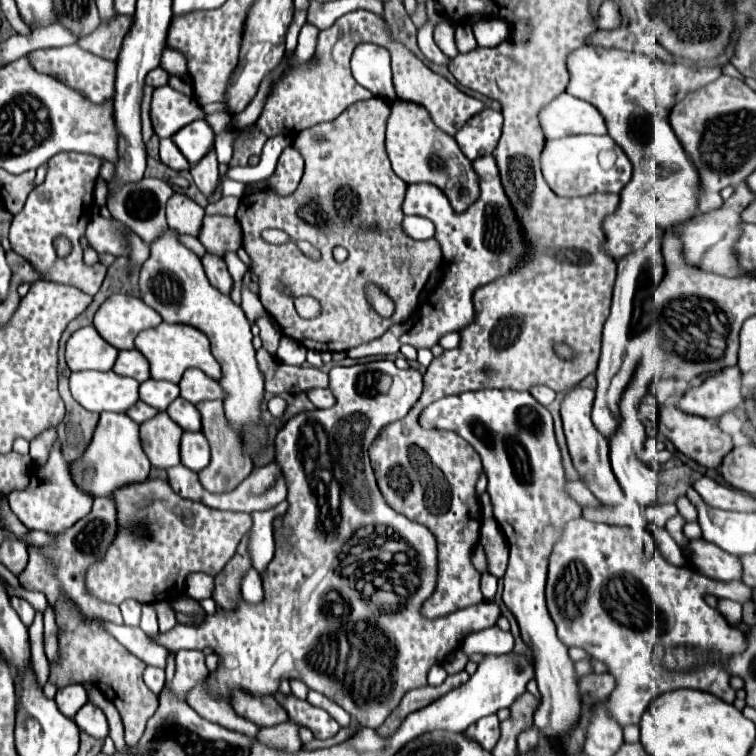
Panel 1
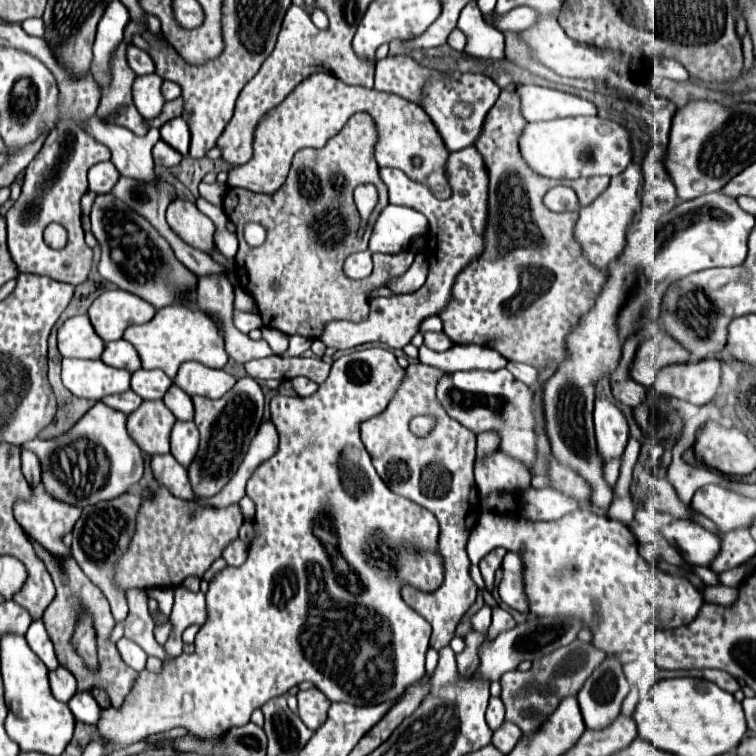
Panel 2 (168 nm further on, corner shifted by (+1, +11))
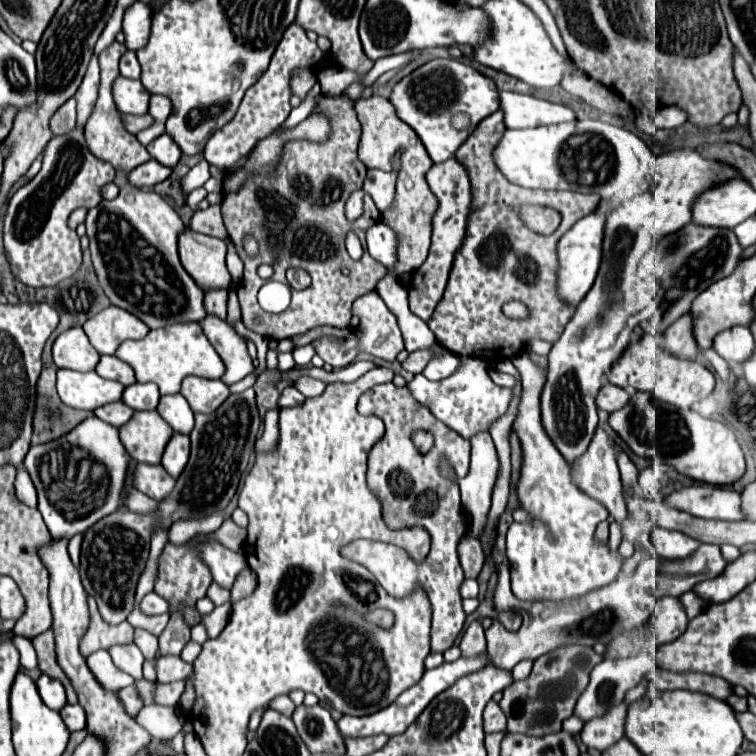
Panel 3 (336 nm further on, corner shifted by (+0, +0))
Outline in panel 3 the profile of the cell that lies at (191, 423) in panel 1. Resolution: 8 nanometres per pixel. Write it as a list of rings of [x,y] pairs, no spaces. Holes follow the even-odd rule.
[[[182,394],[162,396],[158,404],[158,414],[168,422],[168,426],[178,434],[190,434],[194,428],[194,414]]]

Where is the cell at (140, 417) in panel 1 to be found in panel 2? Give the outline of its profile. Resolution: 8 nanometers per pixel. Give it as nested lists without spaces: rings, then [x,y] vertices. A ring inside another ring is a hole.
[[[125,391],[125,393],[121,393],[121,395],[109,395],[109,397],[105,397],[103,399],[109,407],[113,407],[113,409],[117,409],[117,411],[123,411],[125,415],[129,415],[129,413],[133,413],[141,403],[143,403],[143,399],[135,393],[135,391]]]

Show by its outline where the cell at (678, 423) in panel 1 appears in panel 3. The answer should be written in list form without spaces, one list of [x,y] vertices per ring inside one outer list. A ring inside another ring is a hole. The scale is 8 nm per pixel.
[[[604,384],[596,396],[596,406],[600,410],[614,412],[614,410],[620,410],[628,400],[630,400],[630,396],[626,394],[626,390],[612,386],[612,384]]]

